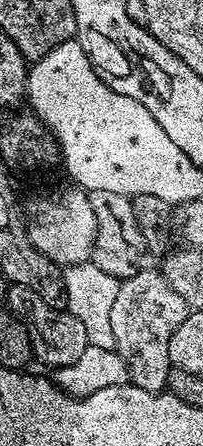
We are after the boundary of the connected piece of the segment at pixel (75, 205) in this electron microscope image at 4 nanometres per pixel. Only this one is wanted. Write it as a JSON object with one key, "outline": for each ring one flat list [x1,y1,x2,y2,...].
{"outline":[[72,187,34,197,26,207,28,239,42,254,61,267,87,262,92,256,97,237,97,218,88,194,81,188]]}

